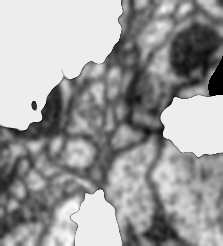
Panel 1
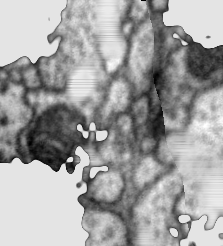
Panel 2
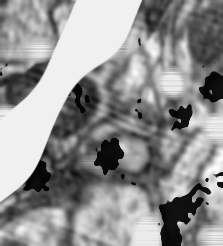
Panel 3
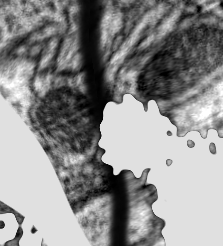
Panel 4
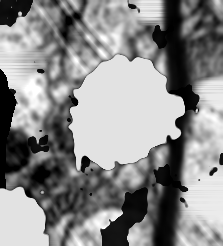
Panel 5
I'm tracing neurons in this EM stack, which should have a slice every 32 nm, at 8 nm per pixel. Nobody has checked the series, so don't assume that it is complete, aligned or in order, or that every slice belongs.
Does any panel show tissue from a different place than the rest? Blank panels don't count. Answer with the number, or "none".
none

